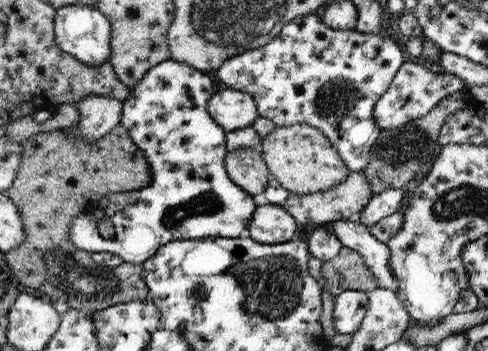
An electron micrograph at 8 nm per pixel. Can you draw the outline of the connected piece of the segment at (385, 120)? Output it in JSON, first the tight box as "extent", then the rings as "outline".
{"extent":[373,61,467,129],"outline":[[[405,61],[395,73],[389,88],[379,97],[373,107],[373,118],[381,129],[392,129],[425,116],[435,108],[441,100],[453,92],[467,89],[467,82],[459,76],[445,72],[443,69],[431,69],[413,61]]]}

